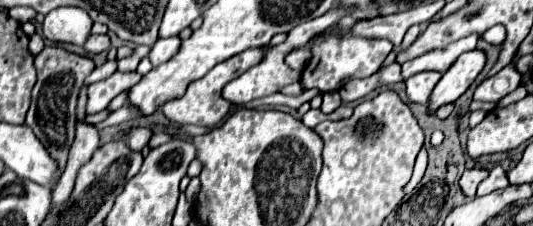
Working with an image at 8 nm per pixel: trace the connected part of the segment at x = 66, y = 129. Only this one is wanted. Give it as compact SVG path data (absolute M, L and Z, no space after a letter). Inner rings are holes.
M48 45L38 55L38 99L32 99L30 111L26 115L26 125L48 149L50 157L56 157L56 161L60 161L60 173L64 173L64 165L68 161L68 149L72 147L72 137L76 135L78 93L84 79L92 71L94 71L92 59L70 53L62 47Z

